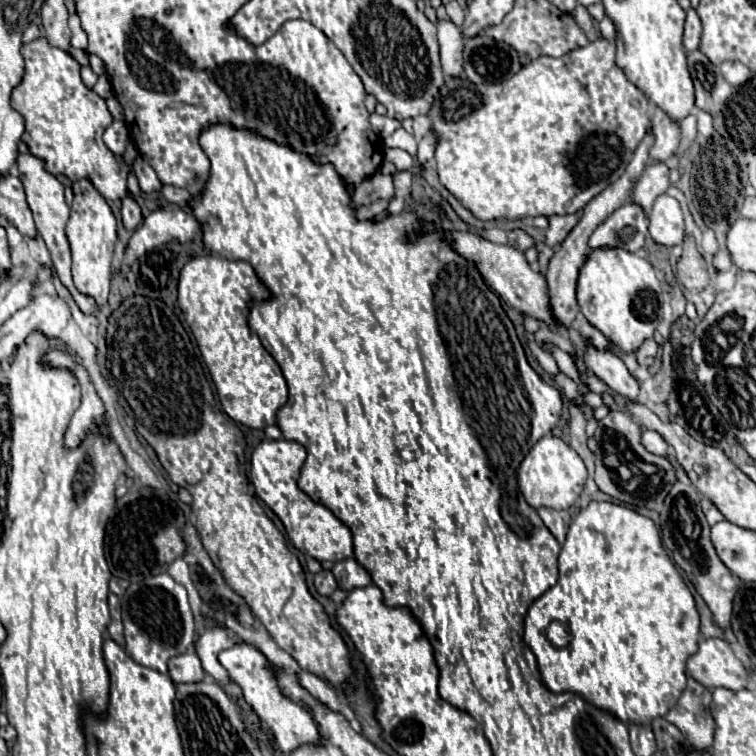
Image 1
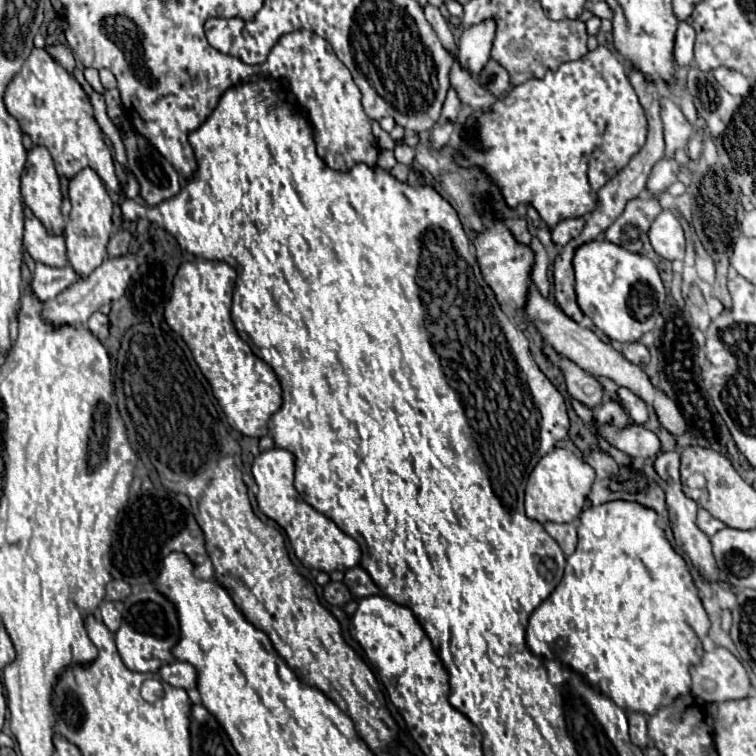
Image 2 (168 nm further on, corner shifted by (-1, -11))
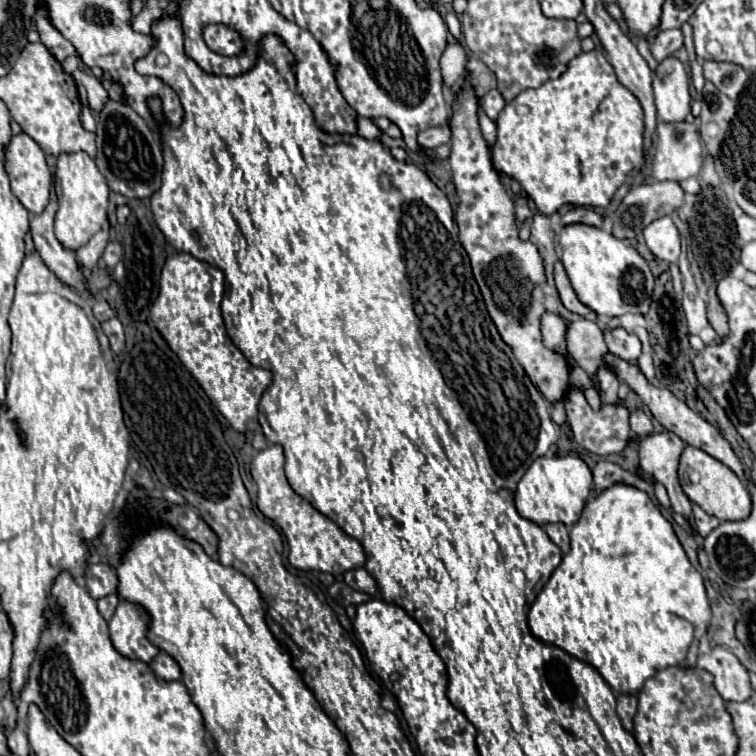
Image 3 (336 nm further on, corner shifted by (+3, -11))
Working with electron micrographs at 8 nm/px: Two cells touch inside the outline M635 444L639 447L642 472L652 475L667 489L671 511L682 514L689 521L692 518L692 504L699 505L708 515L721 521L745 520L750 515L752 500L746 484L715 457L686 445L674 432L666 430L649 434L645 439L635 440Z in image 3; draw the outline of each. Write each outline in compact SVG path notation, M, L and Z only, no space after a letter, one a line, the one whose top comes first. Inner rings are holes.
M672 431L649 434L645 439L635 440L638 445L640 468L652 475L667 489L671 511L692 518L692 501L685 495L678 479L678 465L686 443Z
M686 445L678 465L678 479L692 504L699 505L708 515L721 521L745 520L752 510L751 496L746 484L727 465L701 449Z

